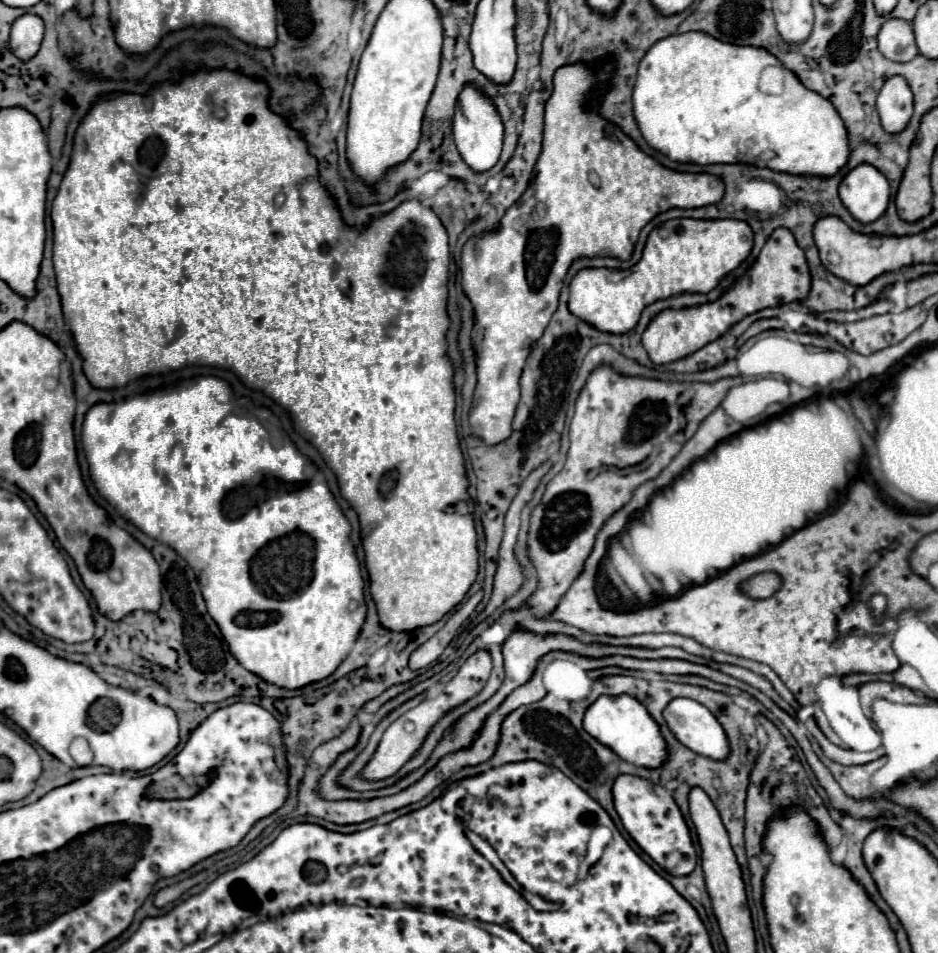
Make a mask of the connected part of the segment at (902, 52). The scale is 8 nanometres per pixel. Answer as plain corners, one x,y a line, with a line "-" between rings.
886,19
878,33
878,49
890,61
912,61
918,55
912,25
902,19

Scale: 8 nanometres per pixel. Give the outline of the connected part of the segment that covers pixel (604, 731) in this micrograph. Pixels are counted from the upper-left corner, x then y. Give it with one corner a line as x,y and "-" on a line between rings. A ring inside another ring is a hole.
630,695
598,697
584,715
584,727
590,735
594,735
594,739
598,739
602,745
612,749
620,759
632,765
660,769
668,761
668,745
660,733
660,725
654,721
648,709

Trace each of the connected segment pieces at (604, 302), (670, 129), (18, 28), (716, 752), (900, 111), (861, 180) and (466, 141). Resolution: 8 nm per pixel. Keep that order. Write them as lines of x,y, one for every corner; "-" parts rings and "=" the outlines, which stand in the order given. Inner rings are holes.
674,219
654,229
646,241
640,263
630,270
587,268
578,271
570,283
568,309
574,317
598,331
622,335
638,325
646,305
678,297
682,293
708,293
752,251
754,233
748,223
736,219
=
698,31
660,39
638,65
638,79
634,85
634,117
642,137
652,149
680,163
750,163
790,175
824,179
836,175
850,157
848,135
840,115
830,107
828,99
814,95
814,91
806,91
794,75
788,81
786,95
762,93
758,79
768,65
778,65
778,59
768,51
718,43
716,39
710,39
710,35
=
22,15
14,21
10,33
10,51
20,61
30,61
42,43
44,37
44,21
38,15
=
674,699
664,711
664,719
678,741
694,753
714,761
724,761
730,755
724,727
704,705
692,699
=
898,77
888,79
882,91
878,93
876,107
878,107
882,129
886,133
896,135
904,131
914,111
914,97
910,87
906,87
906,81
=
856,167
842,179
840,199
856,221
872,223
890,203
888,179
874,167
=
464,87
454,113
454,143
460,157
472,171
484,173
496,165
502,151
502,133
502,121
498,119
496,107
490,107
490,99
486,99
486,95
478,95
474,87

